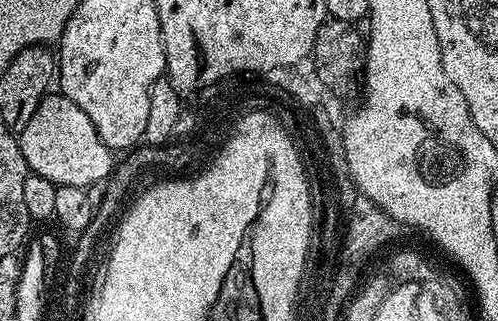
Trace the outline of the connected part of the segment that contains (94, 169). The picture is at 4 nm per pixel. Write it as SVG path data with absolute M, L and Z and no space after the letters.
M46 94L40 105L30 114L30 122L18 133L20 149L28 163L28 171L33 176L50 178L57 186L78 186L88 188L99 180L107 180L114 167L113 149L98 138L98 130L94 130L94 122L70 98L63 94Z

